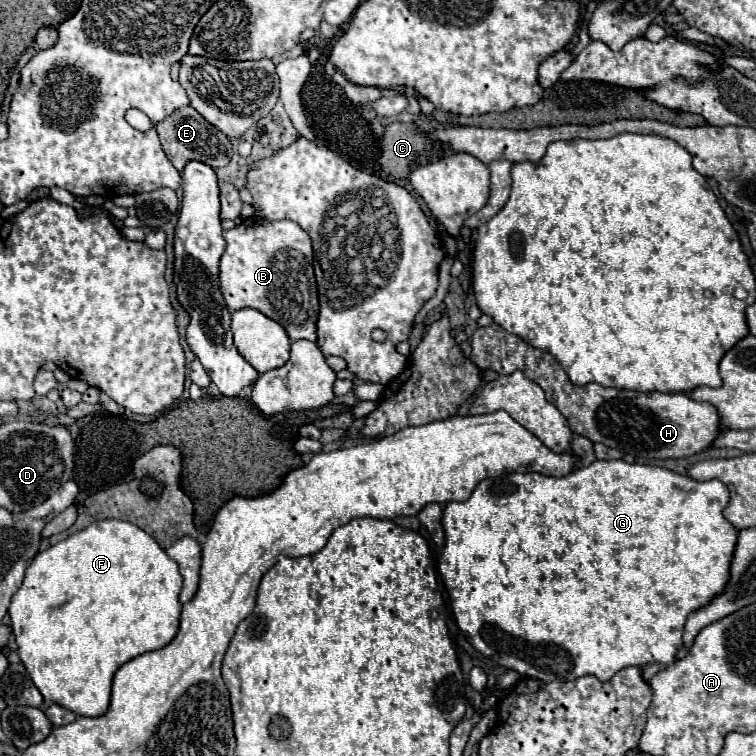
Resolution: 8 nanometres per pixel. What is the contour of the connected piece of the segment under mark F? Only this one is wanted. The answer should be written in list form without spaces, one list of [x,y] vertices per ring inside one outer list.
[[[105,519],[105,521],[91,523],[83,531],[73,533],[71,537],[59,541],[57,545],[51,545],[49,549],[37,553],[35,559],[31,561],[31,565],[25,571],[25,579],[23,579],[21,589],[11,599],[9,617],[11,617],[13,635],[17,639],[19,657],[23,661],[25,669],[29,671],[29,675],[31,675],[35,687],[39,689],[39,693],[45,699],[49,699],[49,701],[53,701],[53,703],[73,711],[75,715],[85,715],[85,717],[99,717],[99,715],[103,715],[107,711],[107,707],[109,707],[113,673],[123,663],[127,663],[129,659],[137,657],[141,653],[147,653],[147,651],[161,649],[161,647],[165,647],[175,637],[175,633],[179,629],[179,615],[181,615],[181,603],[179,603],[181,585],[183,585],[183,579],[179,575],[177,563],[167,557],[167,553],[159,547],[159,543],[149,533],[145,533],[141,527],[137,527],[137,525],[133,525],[129,521],[121,521],[121,519]]]

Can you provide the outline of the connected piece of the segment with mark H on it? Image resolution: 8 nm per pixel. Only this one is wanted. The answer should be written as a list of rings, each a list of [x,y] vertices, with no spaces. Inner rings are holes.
[[[497,323],[479,327],[471,337],[471,345],[471,361],[481,369],[493,369],[499,375],[521,369],[531,381],[535,381],[545,391],[547,401],[553,403],[569,421],[573,433],[583,435],[593,443],[619,449],[639,461],[689,457],[707,449],[721,429],[717,409],[711,403],[693,401],[685,393],[641,393],[603,387],[599,383],[589,383],[585,387],[573,385],[561,363],[549,351],[531,347]]]

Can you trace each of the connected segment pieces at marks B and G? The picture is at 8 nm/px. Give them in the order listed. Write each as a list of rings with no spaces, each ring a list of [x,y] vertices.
[[[259,215],[247,217],[241,225],[223,231],[227,249],[219,265],[221,293],[227,309],[257,309],[269,319],[279,321],[291,341],[315,341],[315,321],[319,313],[317,285],[313,275],[313,249],[309,235],[289,219],[267,221]]]
[[[624,459],[596,460],[587,467],[575,469],[565,477],[547,477],[531,471],[511,473],[507,477],[497,479],[483,479],[467,501],[453,501],[447,503],[443,509],[445,547],[439,557],[438,573],[449,591],[451,609],[459,629],[465,633],[469,643],[485,657],[493,659],[505,669],[517,671],[521,677],[543,679],[545,683],[557,679],[573,681],[583,675],[595,675],[599,681],[609,681],[619,669],[629,665],[671,665],[675,661],[677,649],[681,647],[681,635],[687,615],[707,605],[715,595],[719,595],[725,589],[729,579],[729,563],[737,543],[735,527],[723,517],[727,501],[729,491],[717,479],[699,483],[691,477],[677,475],[669,469],[627,463]]]

